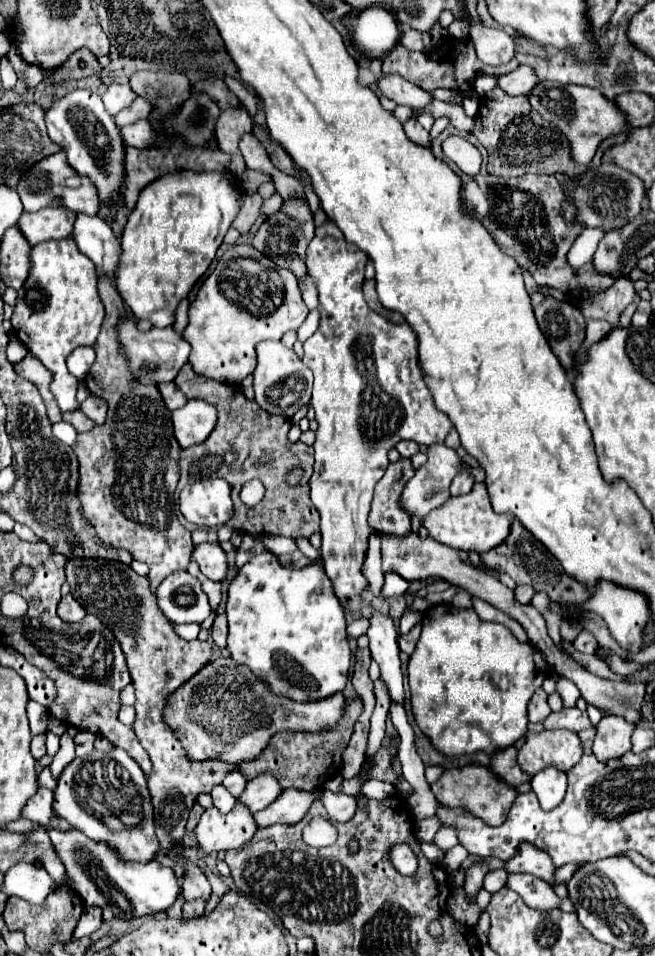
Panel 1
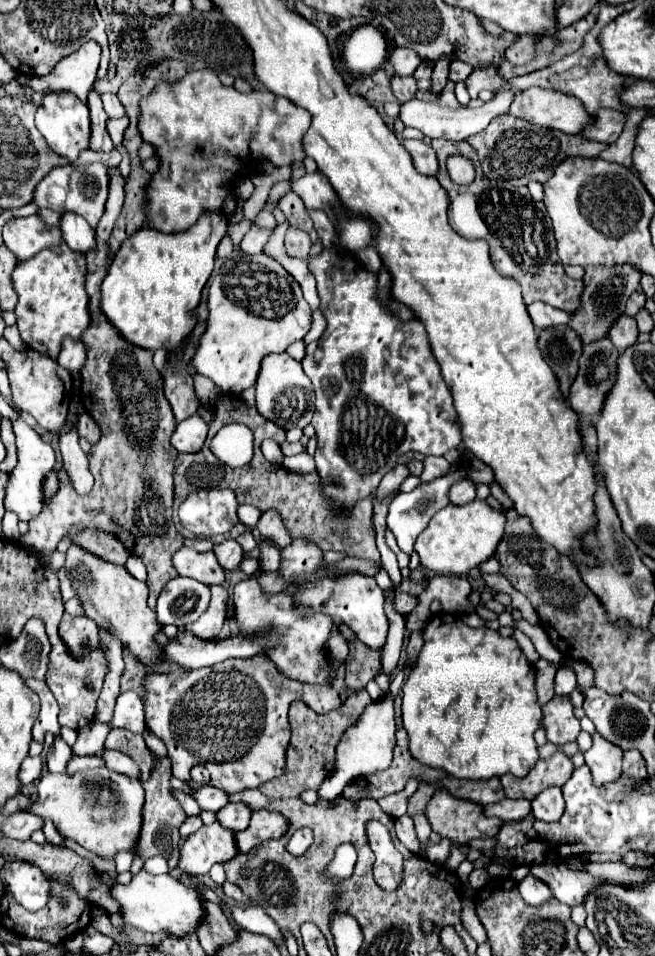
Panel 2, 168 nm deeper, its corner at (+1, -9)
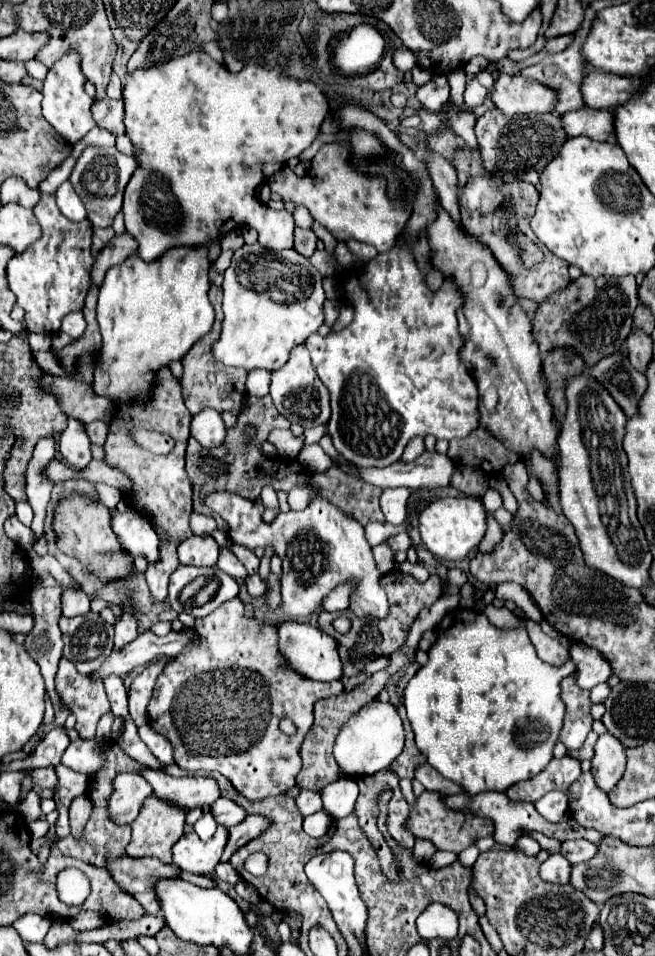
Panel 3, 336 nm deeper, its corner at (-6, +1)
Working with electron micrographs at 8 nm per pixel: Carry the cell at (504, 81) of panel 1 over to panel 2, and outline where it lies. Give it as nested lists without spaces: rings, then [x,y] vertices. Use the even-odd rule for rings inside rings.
[[[447,83],[447,87],[443,89],[443,93],[437,101],[411,99],[411,101],[401,103],[399,119],[405,123],[405,127],[419,129],[427,137],[443,137],[447,141],[465,141],[467,137],[481,133],[493,117],[507,113],[511,101],[513,101],[513,91],[505,91],[505,93],[495,95],[487,103],[483,103],[481,99],[475,99],[475,101],[469,101],[469,105],[459,105],[459,101],[455,99],[453,87],[449,87],[449,83]]]

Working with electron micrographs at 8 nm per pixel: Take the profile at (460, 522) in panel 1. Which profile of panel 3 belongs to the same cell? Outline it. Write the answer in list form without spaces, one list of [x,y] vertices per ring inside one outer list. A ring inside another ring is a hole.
[[[444,497],[428,505],[420,515],[420,533],[428,551],[444,561],[464,561],[486,535],[488,513],[480,499],[474,497]]]

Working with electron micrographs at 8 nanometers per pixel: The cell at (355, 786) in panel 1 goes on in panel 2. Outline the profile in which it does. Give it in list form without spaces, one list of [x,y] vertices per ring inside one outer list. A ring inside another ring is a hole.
[[[397,711],[397,745],[395,745],[395,759],[393,759],[391,767],[383,773],[361,777],[361,779],[353,781],[349,787],[345,787],[343,797],[351,799],[351,801],[359,801],[359,799],[367,799],[367,797],[381,799],[381,797],[401,791],[411,777],[435,783],[437,779],[445,779],[447,775],[443,771],[425,767],[423,763],[419,763],[417,759],[413,759],[409,755],[407,735],[405,735],[403,723],[399,719],[399,711]]]

